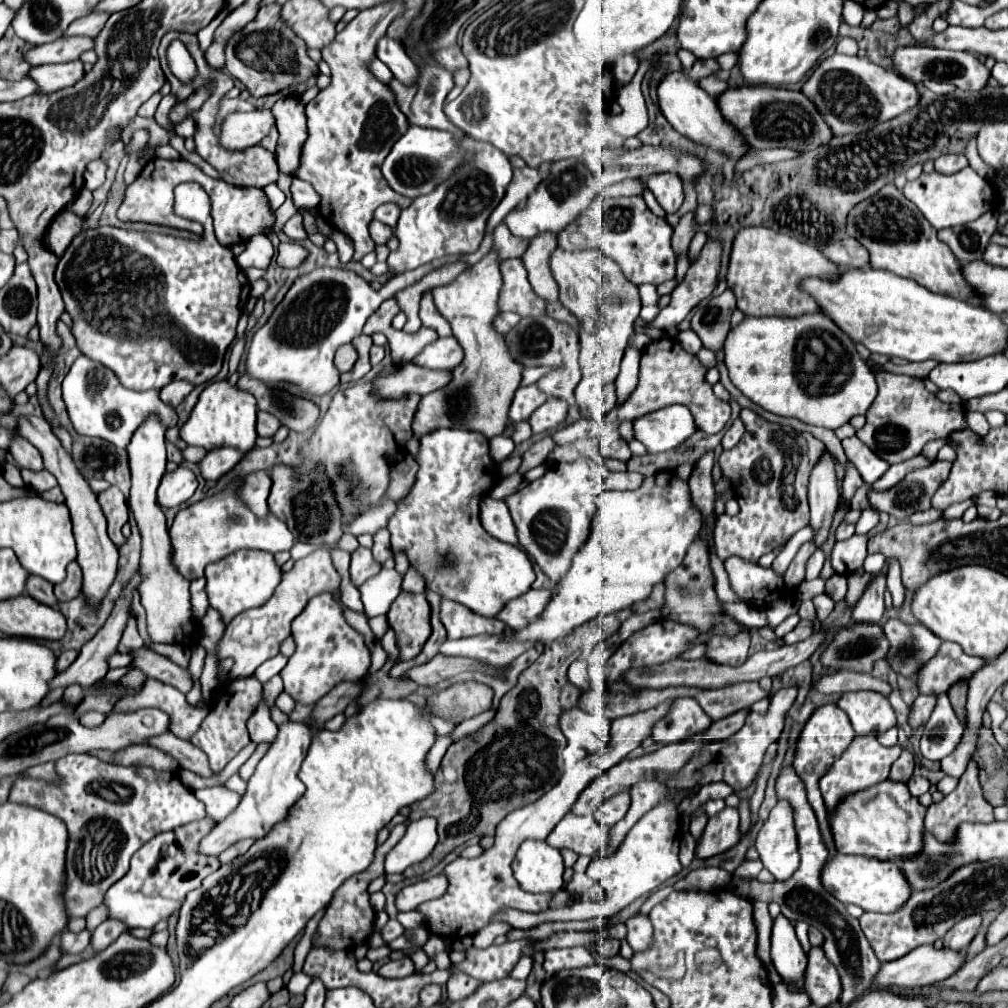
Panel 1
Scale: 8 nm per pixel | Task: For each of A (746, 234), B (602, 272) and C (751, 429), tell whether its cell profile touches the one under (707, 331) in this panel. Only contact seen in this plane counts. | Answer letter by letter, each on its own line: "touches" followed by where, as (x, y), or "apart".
A: touches (734, 296)
B: apart
C: apart

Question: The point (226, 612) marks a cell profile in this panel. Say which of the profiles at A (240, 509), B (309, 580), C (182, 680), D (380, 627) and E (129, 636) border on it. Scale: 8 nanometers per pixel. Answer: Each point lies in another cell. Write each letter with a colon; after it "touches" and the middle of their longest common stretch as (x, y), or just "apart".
A: touches (235, 552)
B: touches (261, 604)
C: apart
D: apart
E: apart

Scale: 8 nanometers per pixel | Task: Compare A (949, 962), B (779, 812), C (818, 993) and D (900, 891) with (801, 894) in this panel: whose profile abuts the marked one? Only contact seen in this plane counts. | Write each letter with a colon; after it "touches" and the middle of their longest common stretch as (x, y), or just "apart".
A: touches (873, 976)
B: touches (796, 840)
C: touches (835, 969)
D: touches (826, 889)

